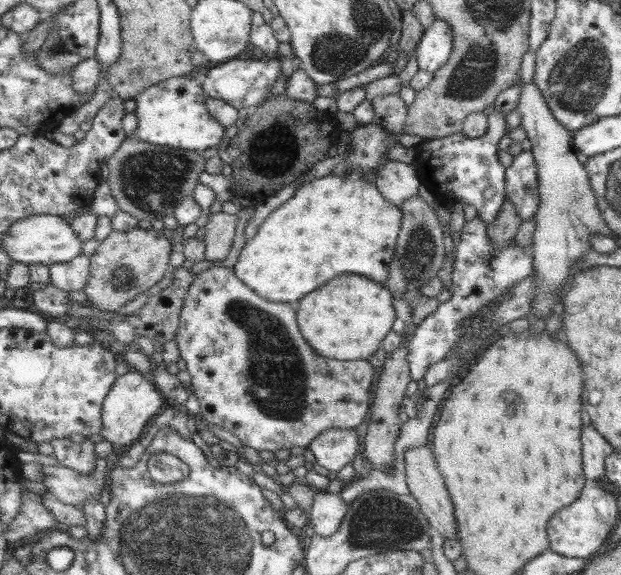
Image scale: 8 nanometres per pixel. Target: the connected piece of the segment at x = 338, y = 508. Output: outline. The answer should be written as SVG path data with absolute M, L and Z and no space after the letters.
M318 491L314 507L310 512L311 523L322 537L333 537L341 531L350 504L341 496L328 491Z

